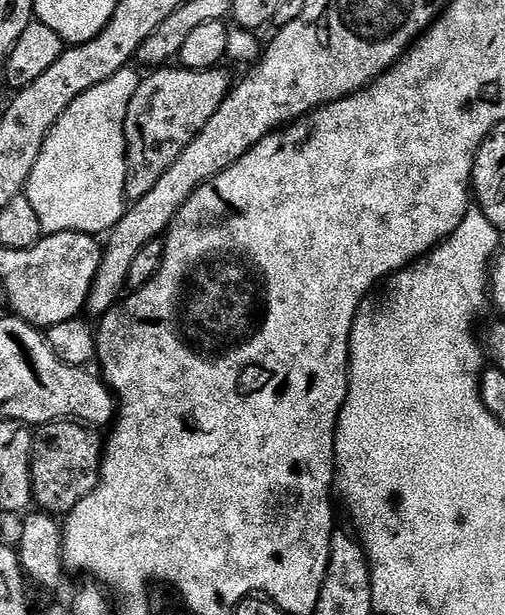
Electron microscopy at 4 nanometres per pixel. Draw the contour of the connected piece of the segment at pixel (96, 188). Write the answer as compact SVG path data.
M133 66L120 69L116 77L80 93L48 133L24 188L46 235L75 231L98 237L124 217L128 206L124 121L140 82L134 70Z

